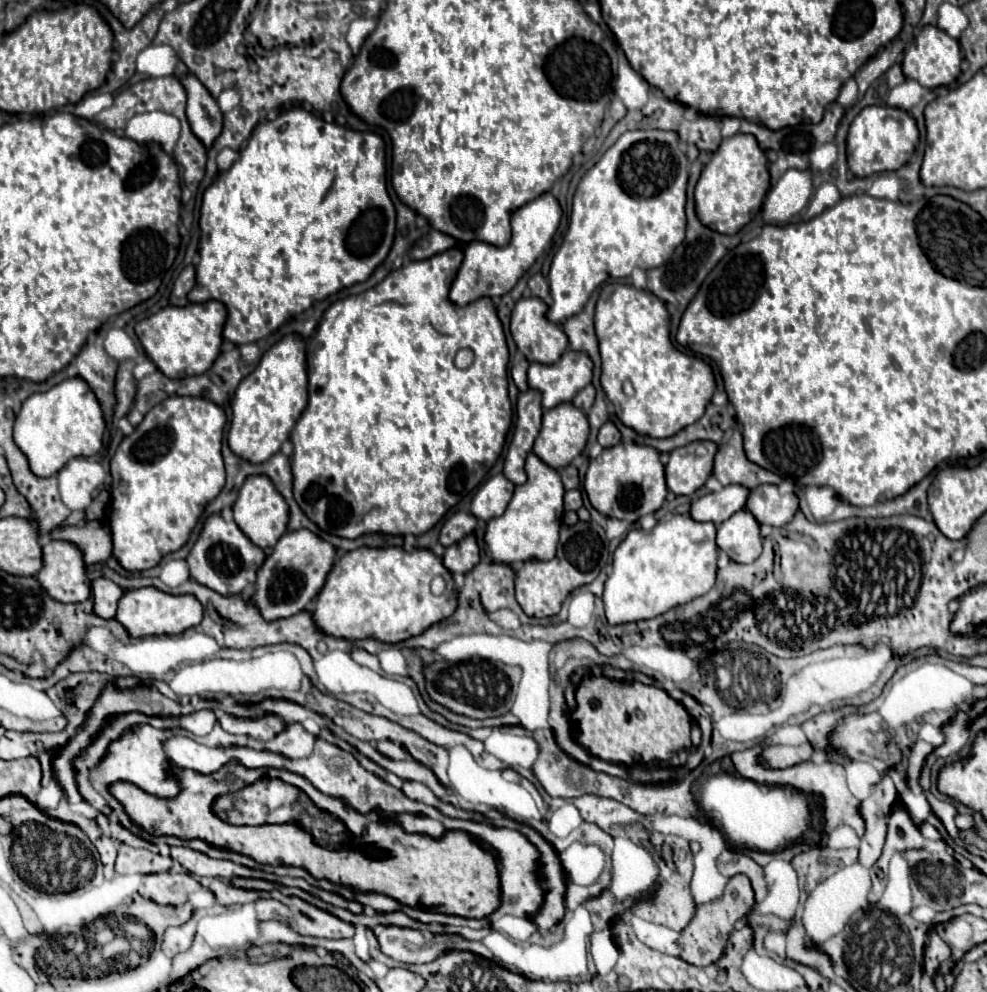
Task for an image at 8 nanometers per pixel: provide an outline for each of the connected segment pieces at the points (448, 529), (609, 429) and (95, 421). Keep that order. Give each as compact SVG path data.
M465 511L453 513L453 515L445 521L445 525L441 527L439 543L441 543L443 547L449 547L449 545L457 543L459 539L463 539L463 537L467 537L467 535L473 533L475 523L477 523L477 519L475 519L471 513L465 513Z
M605 423L605 425L599 429L597 441L599 441L599 445L601 445L603 449L617 445L619 439L621 439L621 435L619 435L619 431L617 431L617 427L615 427L613 423Z
M65 379L45 393L35 393L23 401L15 419L13 441L27 457L29 469L37 477L51 477L75 457L91 457L101 449L105 431L103 413L83 379Z

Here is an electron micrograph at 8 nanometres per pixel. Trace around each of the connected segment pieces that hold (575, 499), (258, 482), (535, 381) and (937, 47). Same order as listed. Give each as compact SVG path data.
M577 489L573 491L567 491L565 493L565 511L577 511L583 507L583 501L581 501L581 493Z
M251 475L245 479L245 483L239 489L239 497L233 505L233 517L237 527L259 547L267 549L273 547L279 537L287 531L287 519L289 519L289 507L285 499L277 493L273 483L265 475Z
M565 351L553 365L531 363L527 371L529 387L541 391L543 409L553 409L571 401L583 387L591 383L593 363L583 353Z
M927 25L921 29L921 33L915 37L913 45L909 47L909 51L905 53L901 61L903 75L907 79L919 81L927 89L935 89L935 87L953 83L961 71L959 65L961 65L961 49L959 49L957 39L949 37L945 31L937 29L935 25Z

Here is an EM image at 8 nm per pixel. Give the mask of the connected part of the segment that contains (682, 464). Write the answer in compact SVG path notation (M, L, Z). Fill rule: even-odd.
M711 441L689 443L687 447L675 449L665 465L669 491L675 495L691 495L703 487L713 471L715 451L717 447Z

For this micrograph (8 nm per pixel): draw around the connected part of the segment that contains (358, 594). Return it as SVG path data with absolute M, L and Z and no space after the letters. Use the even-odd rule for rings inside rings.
M361 547L349 553L343 553L337 557L333 569L329 571L323 589L317 593L311 609L311 617L315 623L315 629L323 635L331 635L337 639L357 641L357 639L375 639L381 643L401 643L409 637L417 637L425 633L431 625L447 619L453 615L457 597L451 589L447 589L447 595L431 595L429 583L433 577L443 577L447 583L451 583L451 573L443 567L441 559L427 549L415 549L411 553L403 551L401 547L391 549L369 549Z

